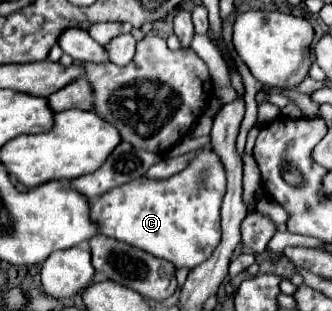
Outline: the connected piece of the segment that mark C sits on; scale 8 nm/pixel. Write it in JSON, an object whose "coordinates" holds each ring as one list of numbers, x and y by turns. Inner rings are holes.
{"coordinates":[[205,146,195,152,195,156,189,160,189,164,181,172,165,180,137,178,123,186,111,188,97,202,91,204,91,220,99,228,99,234,115,238,135,248,143,248,143,250,149,248,149,254,171,262,177,270,179,268,191,270,203,264,213,254,213,250,217,248,221,240,219,210,221,210,223,196,225,196,225,166,221,158,213,152,213,148]]}

